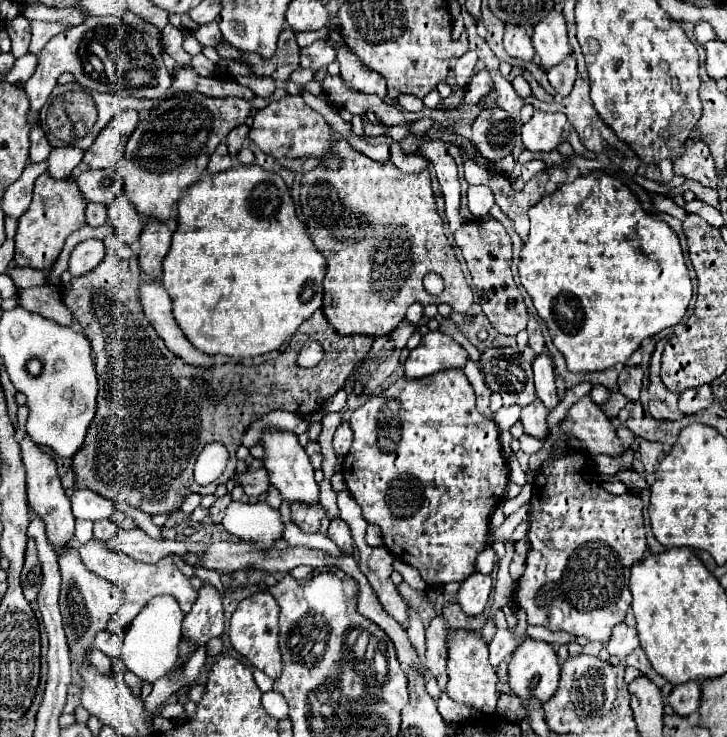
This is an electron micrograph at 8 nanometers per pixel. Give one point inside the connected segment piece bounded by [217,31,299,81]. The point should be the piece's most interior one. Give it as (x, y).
(286, 59)

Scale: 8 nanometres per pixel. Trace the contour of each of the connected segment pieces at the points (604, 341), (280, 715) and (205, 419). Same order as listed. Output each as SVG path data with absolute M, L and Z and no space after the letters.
M591 171L587 175L579 175L575 181L561 185L553 195L543 197L535 207L531 207L529 217L531 217L531 231L529 231L529 237L527 237L527 241L521 249L521 255L519 255L519 279L521 279L521 285L525 287L525 291L529 293L529 297L533 299L537 315L545 321L555 347L565 355L569 371L573 371L573 373L605 371L609 367L615 367L617 363L625 365L627 359L631 357L631 353L639 349L639 345L645 337L653 337L659 331L673 327L683 319L693 293L691 293L689 271L685 267L685 259L683 259L683 253L679 247L679 239L677 239L675 231L665 221L655 219L647 211L643 211L639 199L619 179L615 179L603 171Z
M267 691L263 693L261 699L265 711L273 717L273 719L287 719L287 701L283 699L283 695L279 695L277 691Z
M109 235L105 241L107 255L95 271L73 279L71 291L65 297L65 303L83 333L91 341L93 359L99 379L99 395L97 395L97 413L89 427L87 439L81 451L73 459L73 471L77 475L75 485L91 489L101 497L129 503L149 515L163 515L181 509L181 503L187 495L211 495L215 493L219 479L211 485L197 485L193 479L193 467L199 451L209 443L221 443L229 451L229 465L225 469L227 475L235 473L235 451L241 445L241 437L251 421L261 419L271 411L291 411L301 417L309 417L319 411L327 399L331 399L353 373L357 363L361 363L371 351L375 337L371 335L335 335L333 327L327 323L323 311L315 311L299 329L325 329L325 357L313 369L287 367L283 371L275 371L275 367L245 367L245 365L217 365L211 371L191 367L183 363L175 353L171 353L163 339L155 333L151 323L147 321L141 303L139 303L139 285L141 285L141 269L137 263L137 255L119 239L119 235Z

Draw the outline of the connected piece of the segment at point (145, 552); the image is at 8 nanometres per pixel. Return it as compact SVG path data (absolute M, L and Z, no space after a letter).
M133 529L133 531L119 531L113 539L103 541L107 549L113 549L117 553L131 551L133 559L139 559L143 563L157 563L159 559L167 555L179 555L187 549L201 551L205 543L183 543L183 541L169 541L169 539L151 539L145 531Z

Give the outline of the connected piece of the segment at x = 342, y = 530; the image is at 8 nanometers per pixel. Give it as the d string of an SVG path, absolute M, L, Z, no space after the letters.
M333 519L331 525L329 525L329 531L327 531L327 537L347 555L353 555L353 539L351 539L351 531L347 527L347 523L343 523L341 519Z

